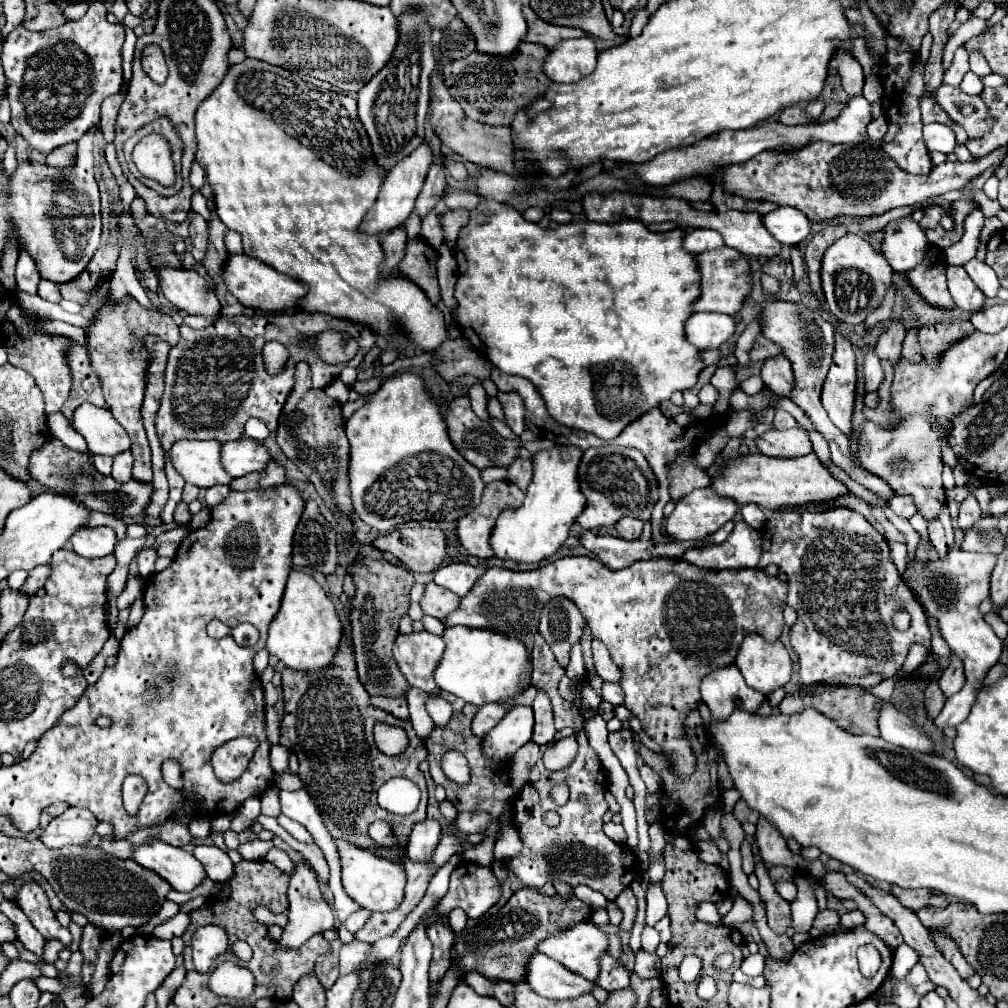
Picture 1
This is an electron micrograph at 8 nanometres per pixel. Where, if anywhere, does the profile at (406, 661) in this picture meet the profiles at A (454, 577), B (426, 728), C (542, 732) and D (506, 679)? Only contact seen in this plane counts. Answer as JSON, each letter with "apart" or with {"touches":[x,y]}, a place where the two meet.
{"A":"apart","B":{"touches":[424,691]},"C":"apart","D":{"touches":[437,664]}}

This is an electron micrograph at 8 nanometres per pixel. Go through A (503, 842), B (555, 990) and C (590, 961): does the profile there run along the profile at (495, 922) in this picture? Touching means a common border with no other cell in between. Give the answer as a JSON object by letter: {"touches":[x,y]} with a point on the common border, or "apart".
{"A":"apart","B":{"touches":[527,965]},"C":{"touches":[558,932]}}

